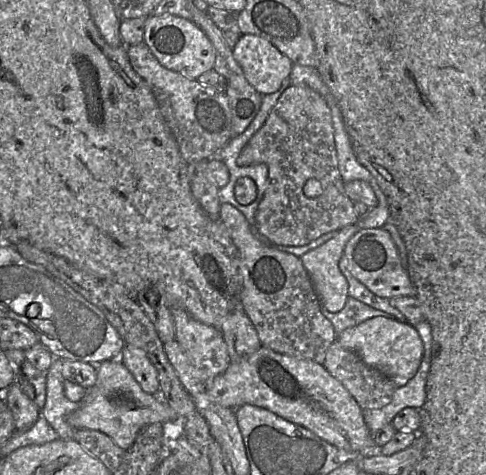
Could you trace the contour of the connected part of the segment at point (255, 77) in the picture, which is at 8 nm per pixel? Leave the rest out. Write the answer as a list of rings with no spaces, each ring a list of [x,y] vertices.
[[[241,35],[232,53],[246,80],[263,96],[278,91],[292,71],[293,62],[260,36]]]

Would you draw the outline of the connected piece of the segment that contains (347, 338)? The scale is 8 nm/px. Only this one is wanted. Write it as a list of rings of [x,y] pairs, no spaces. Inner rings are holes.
[[[384,316],[373,317],[345,329],[336,341],[358,354],[367,365],[383,373],[397,387],[407,384],[415,376],[424,354],[423,342],[412,325]]]

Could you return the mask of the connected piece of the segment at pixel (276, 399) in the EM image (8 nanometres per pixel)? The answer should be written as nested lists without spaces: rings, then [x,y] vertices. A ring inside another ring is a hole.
[[[262,345],[255,352],[231,362],[225,372],[207,381],[206,386],[208,398],[221,406],[238,408],[244,404],[251,404],[266,408],[290,422],[307,428],[340,449],[362,456],[378,451],[373,434],[365,423],[363,409],[324,365],[312,360],[281,354]]]

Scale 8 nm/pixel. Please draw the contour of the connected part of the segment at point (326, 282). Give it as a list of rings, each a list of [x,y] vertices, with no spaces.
[[[356,224],[346,226],[336,236],[300,257],[321,305],[330,312],[342,310],[349,297],[348,283],[339,269],[339,261],[347,242],[359,230]]]

